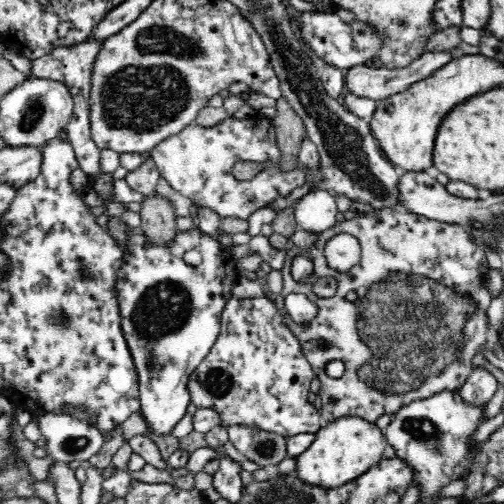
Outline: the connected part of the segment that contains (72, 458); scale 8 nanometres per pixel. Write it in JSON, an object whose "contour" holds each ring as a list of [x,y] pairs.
{"contour":[[[43,413],[38,419],[42,442],[55,462],[75,466],[92,458],[104,446],[104,434],[98,427],[90,426],[62,413]]]}

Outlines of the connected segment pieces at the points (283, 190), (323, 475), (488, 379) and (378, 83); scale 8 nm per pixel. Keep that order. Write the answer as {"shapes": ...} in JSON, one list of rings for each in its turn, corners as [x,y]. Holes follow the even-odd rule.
{"shapes":[[[[262,114],[247,119],[229,116],[212,127],[188,124],[180,132],[161,140],[151,151],[155,165],[162,178],[190,198],[199,208],[208,208],[220,217],[234,216],[248,221],[251,214],[270,206],[278,196],[286,196],[294,188],[304,186],[306,169],[298,159],[287,166],[278,144],[275,124],[272,118]],[[251,160],[258,164],[270,162],[272,166],[259,171],[251,180],[237,180],[231,173],[236,162]]],[[[342,417],[326,422],[315,432],[315,439],[308,449],[294,458],[294,474],[310,488],[336,490],[368,472],[382,460],[387,438],[376,423],[360,417]]],[[[482,367],[476,369],[473,375],[457,390],[462,403],[466,407],[484,408],[496,394],[496,378]]],[[[447,52],[428,53],[420,55],[416,60],[412,60],[408,66],[397,66],[394,68],[382,67],[372,68],[367,64],[352,66],[345,70],[344,93],[350,93],[358,98],[380,101],[397,92],[406,90],[410,84],[424,80],[430,76],[434,70],[444,66],[451,61],[451,54]]]]}

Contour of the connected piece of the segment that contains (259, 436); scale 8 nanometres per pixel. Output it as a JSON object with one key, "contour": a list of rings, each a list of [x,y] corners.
{"contour":[[[226,424],[228,440],[248,460],[260,466],[276,465],[286,458],[286,438],[243,424]]]}

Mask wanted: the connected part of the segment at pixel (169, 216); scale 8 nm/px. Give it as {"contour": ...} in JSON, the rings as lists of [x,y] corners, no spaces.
{"contour":[[[158,194],[145,197],[141,205],[139,234],[155,248],[170,248],[178,238],[175,208]]]}

